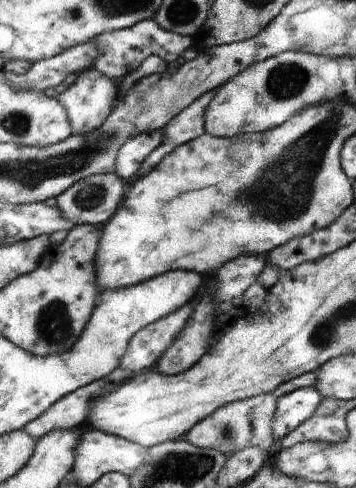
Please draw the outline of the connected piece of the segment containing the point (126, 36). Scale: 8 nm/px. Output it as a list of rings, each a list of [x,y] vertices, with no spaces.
[[[154,18],[142,20],[135,23],[133,27],[103,32],[102,35],[95,36],[91,42],[99,44],[99,54],[94,60],[93,67],[111,79],[122,80],[130,71],[137,70],[141,66],[141,62],[151,54],[159,56],[168,63],[177,62],[181,53],[191,46],[191,41],[192,37],[190,36],[179,36],[174,32],[163,30]]]

